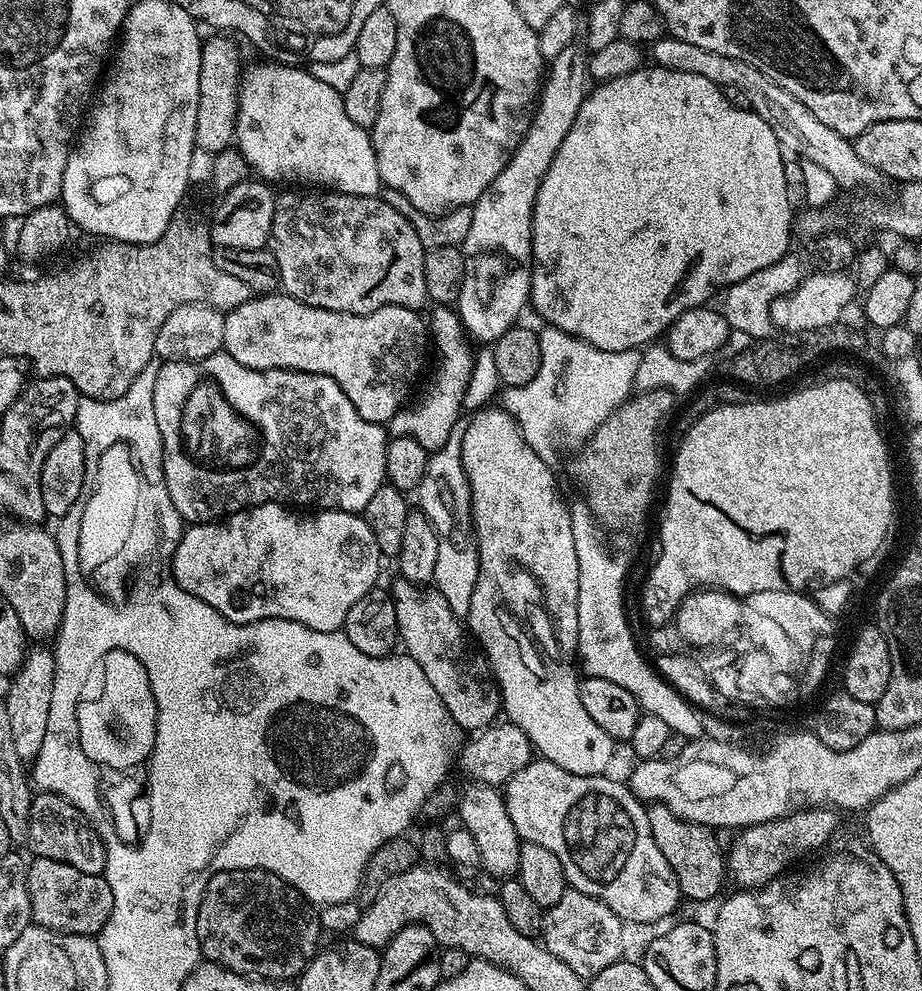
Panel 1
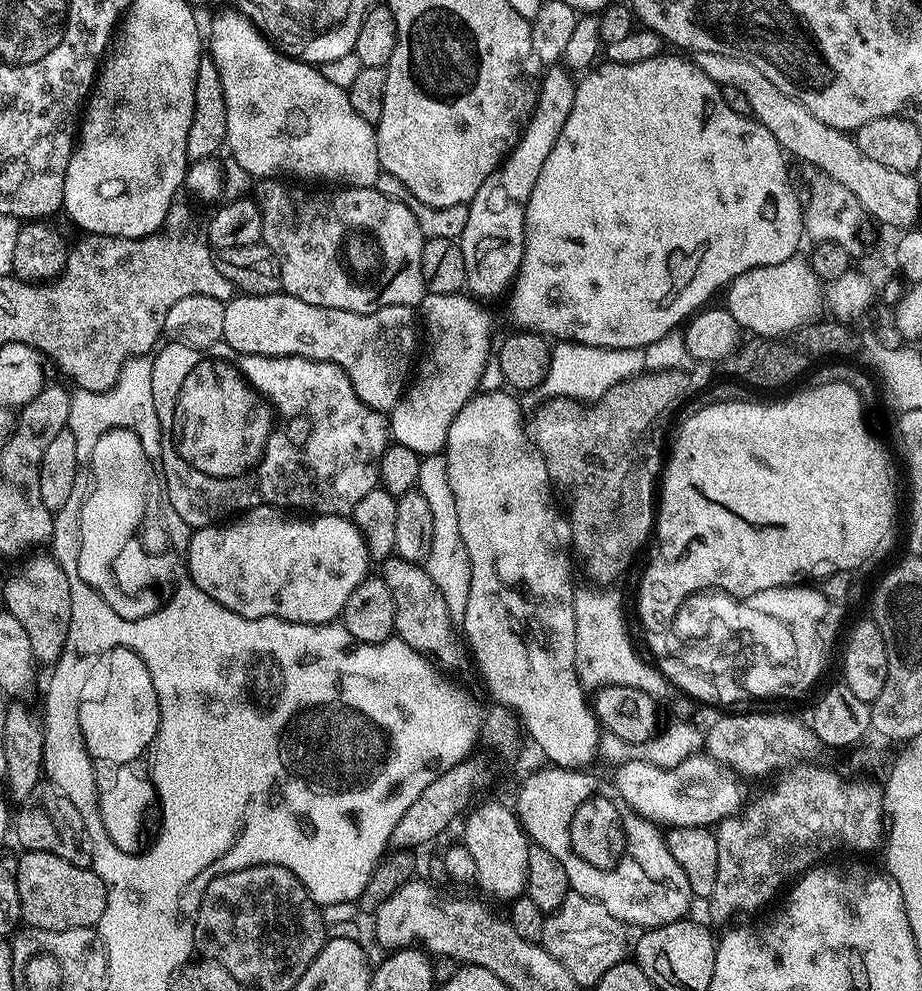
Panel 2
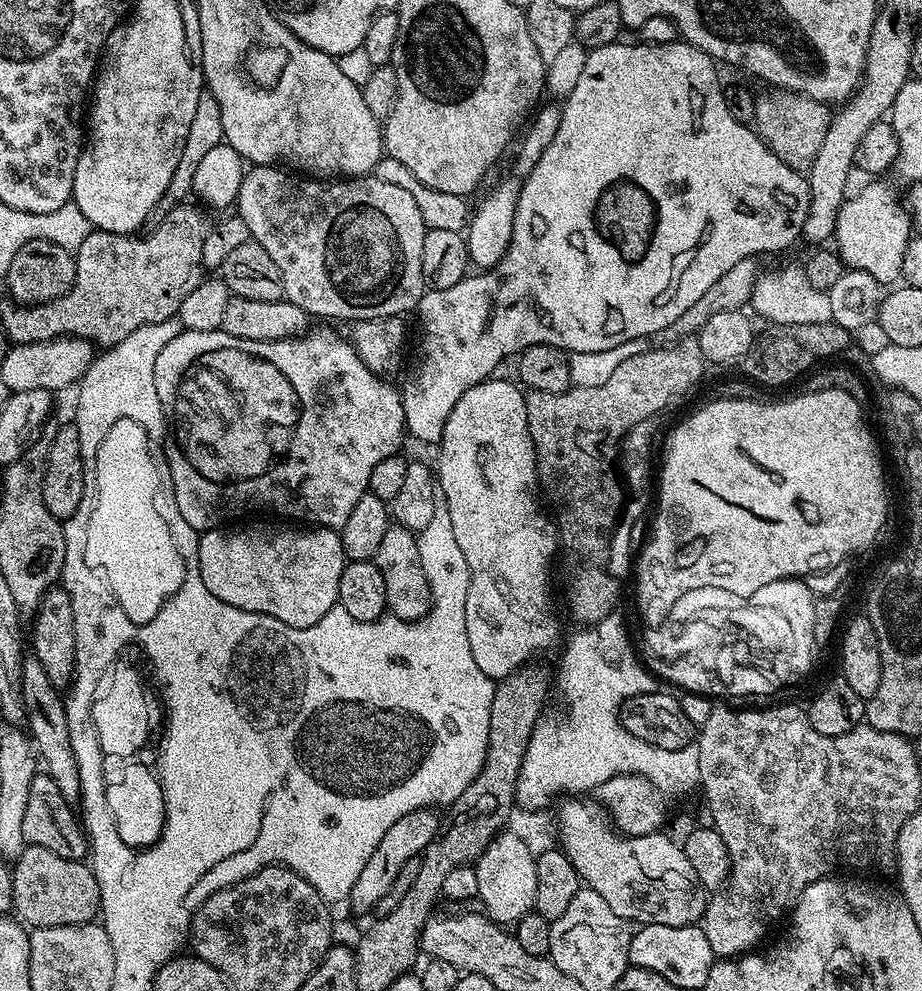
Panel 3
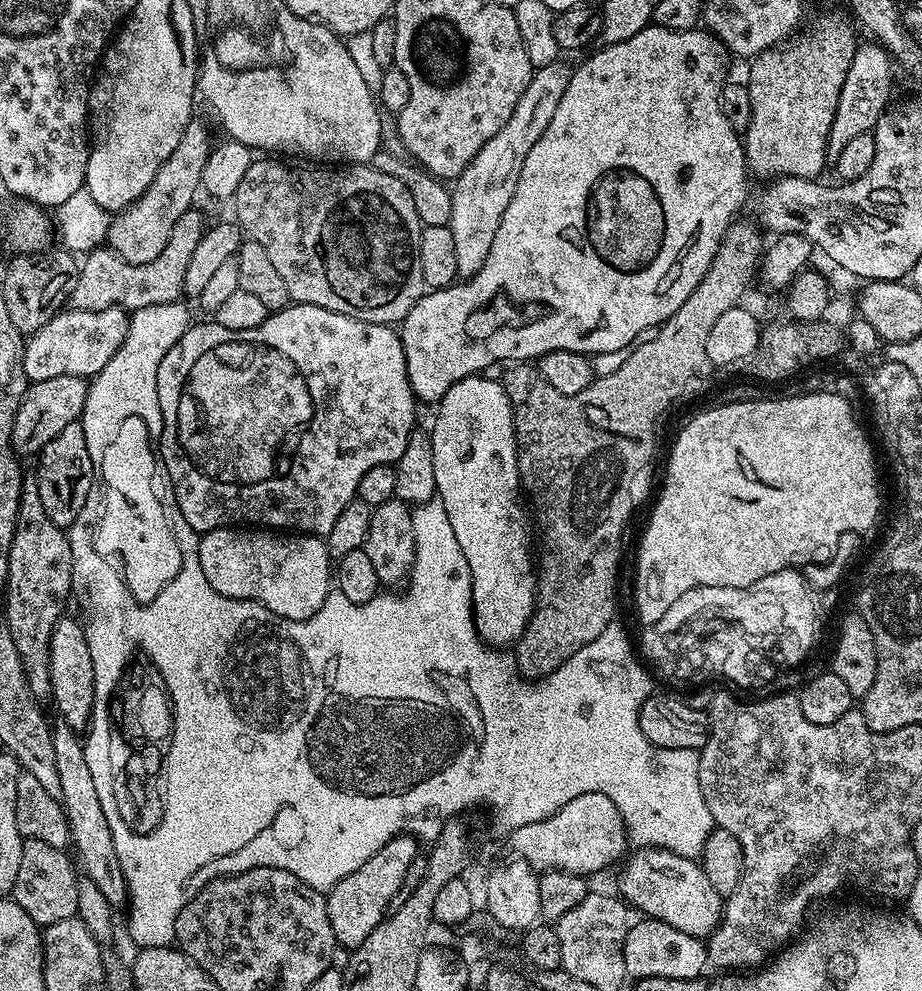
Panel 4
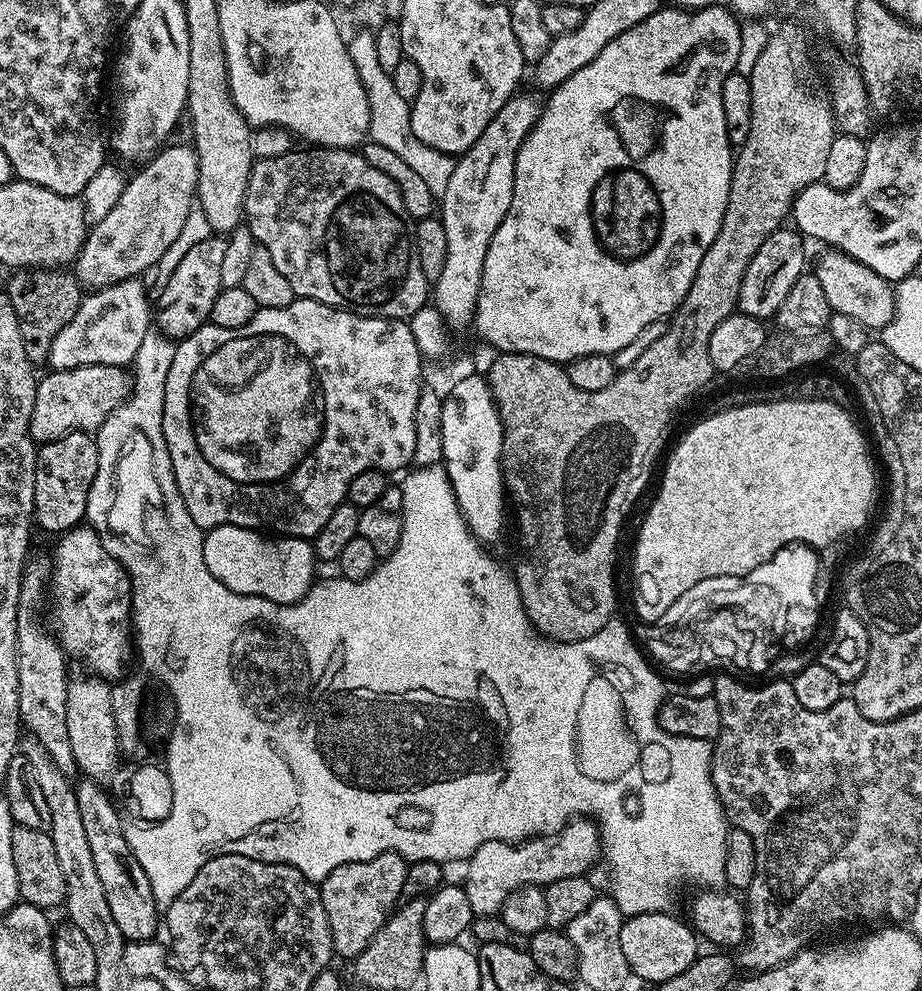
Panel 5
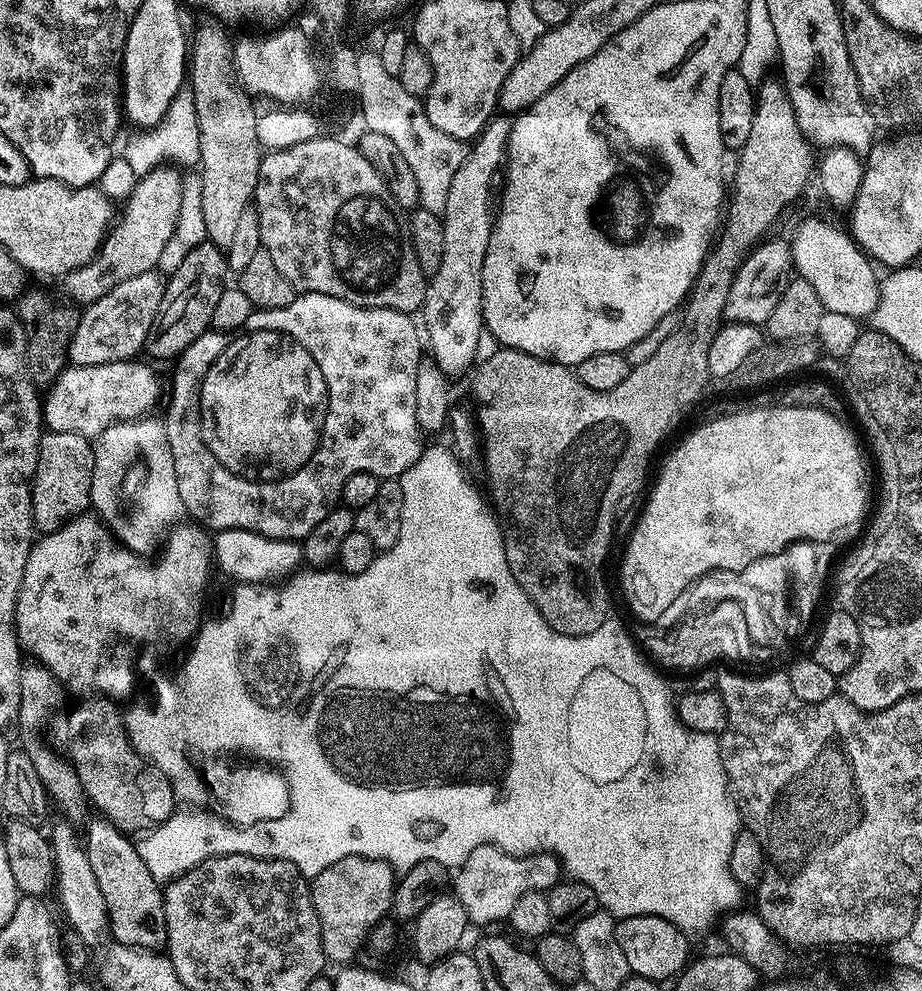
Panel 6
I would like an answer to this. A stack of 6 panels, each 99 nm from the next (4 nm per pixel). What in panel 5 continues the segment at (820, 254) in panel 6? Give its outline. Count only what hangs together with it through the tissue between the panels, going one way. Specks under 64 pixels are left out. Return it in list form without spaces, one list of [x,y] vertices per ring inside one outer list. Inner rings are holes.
[[[830,250],[819,260],[814,268],[814,275],[821,283],[833,311],[850,315],[869,330],[882,330],[892,321],[896,309],[895,289],[891,281],[874,273],[868,266],[862,265],[844,252]]]

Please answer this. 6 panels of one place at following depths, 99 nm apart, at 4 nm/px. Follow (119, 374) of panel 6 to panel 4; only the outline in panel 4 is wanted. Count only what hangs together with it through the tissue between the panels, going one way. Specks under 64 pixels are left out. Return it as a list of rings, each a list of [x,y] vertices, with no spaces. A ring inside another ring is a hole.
[[[59,376],[29,383],[28,390],[24,393],[22,402],[18,406],[18,414],[14,418],[12,427],[12,449],[16,451],[17,457],[35,457],[44,449],[46,442],[54,442],[54,438],[62,434],[66,426],[77,423],[83,417],[84,403],[88,397],[88,385],[89,381],[83,376]]]

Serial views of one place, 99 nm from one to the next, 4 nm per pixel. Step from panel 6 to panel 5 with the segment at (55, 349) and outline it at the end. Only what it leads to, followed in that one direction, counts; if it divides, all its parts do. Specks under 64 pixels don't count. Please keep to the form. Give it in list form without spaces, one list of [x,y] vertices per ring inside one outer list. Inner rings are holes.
[[[22,268],[11,273],[6,291],[10,306],[18,318],[18,330],[22,330],[22,346],[26,346],[26,358],[34,366],[43,365],[50,354],[54,338],[78,310],[82,299],[80,283],[71,271],[58,268]]]

